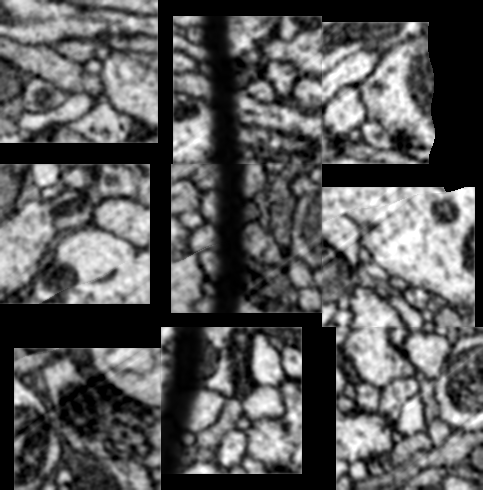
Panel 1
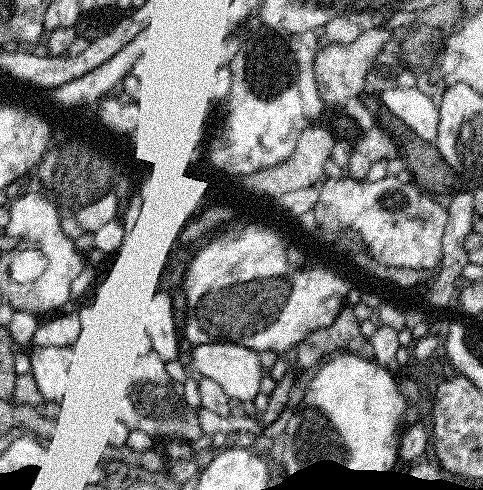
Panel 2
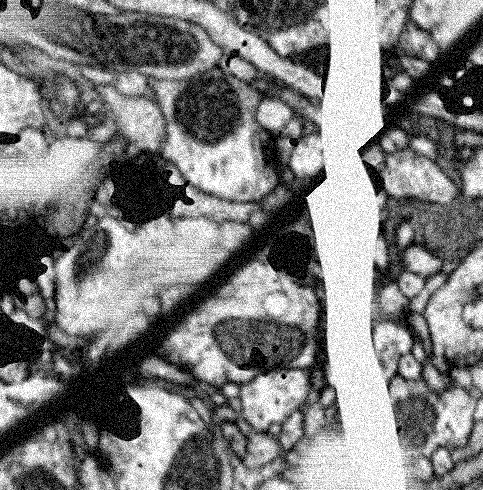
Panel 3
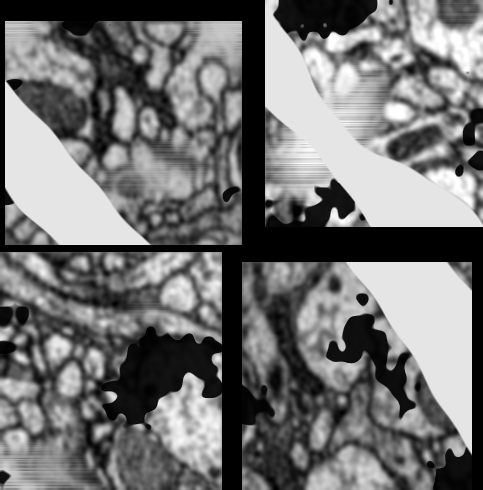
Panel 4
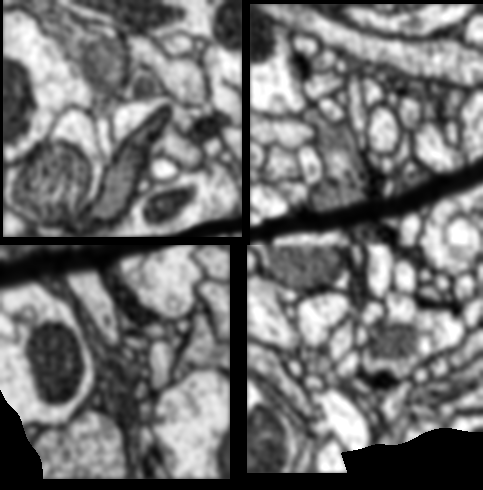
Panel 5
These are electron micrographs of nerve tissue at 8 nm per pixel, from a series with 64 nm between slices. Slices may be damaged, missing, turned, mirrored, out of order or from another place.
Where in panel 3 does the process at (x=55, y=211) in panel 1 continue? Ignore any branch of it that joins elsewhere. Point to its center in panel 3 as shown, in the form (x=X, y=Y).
(x=88, y=288)

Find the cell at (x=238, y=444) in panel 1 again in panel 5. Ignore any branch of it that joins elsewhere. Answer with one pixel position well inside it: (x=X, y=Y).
(x=350, y=367)

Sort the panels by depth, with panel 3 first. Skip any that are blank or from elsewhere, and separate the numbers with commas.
3, 2, 5, 4, 1

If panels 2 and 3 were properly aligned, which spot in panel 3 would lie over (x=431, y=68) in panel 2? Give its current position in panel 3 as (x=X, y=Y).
(x=53, y=116)

